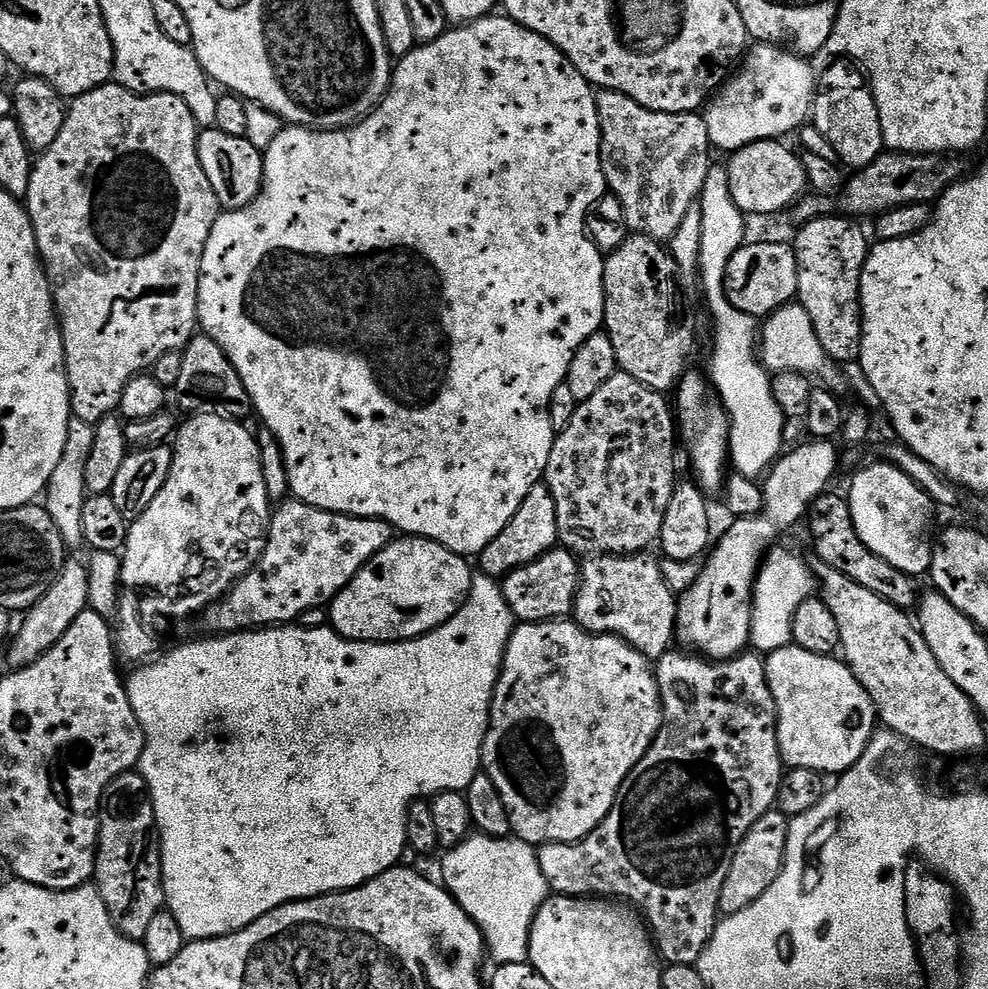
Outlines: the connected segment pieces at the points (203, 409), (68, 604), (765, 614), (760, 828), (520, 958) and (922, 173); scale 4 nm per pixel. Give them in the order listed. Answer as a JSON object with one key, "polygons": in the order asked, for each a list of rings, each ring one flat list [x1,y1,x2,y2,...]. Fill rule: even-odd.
{"polygons":[[[203,334,193,336,183,348,182,370,174,392,180,395,180,408,184,414,218,414,220,418,244,422,254,412,252,399,238,370,234,370,234,362,230,362,226,350,222,350,214,338]],[[65,559,64,569,46,590,46,594,42,594,39,602,23,613,24,621,21,624,19,621,14,635,7,645,7,647,9,646,9,665,7,667,15,670,38,662,38,658,42,658,42,654,46,654,46,650,54,647,58,638,62,638,62,634,66,634,66,630,70,630,70,626,74,626,74,618,78,618,78,614,82,614,88,608,89,594,90,578,88,577,87,563,83,559]],[[773,547,764,557,752,590,750,644,757,653,767,654,792,644,792,619,802,602,813,599,814,577,811,567,788,548]],[[778,811,762,814,762,818,758,818,758,822,754,822,754,826,750,826,750,830,740,839,739,844,735,845,720,881,718,909,724,916,733,916,746,910,746,906,762,898,774,878,778,878,786,854,789,823,789,817]],[[483,834,469,835,457,848,449,848,444,855,443,887,462,906,462,910,476,923,480,935,484,938,486,952,496,959,497,965,523,964,529,959,530,945,528,939,532,933,532,923,536,920,538,910,550,895,550,880,544,877,544,868,536,857,537,849,524,840,505,838,499,840]],[[885,151,874,162,857,171,843,185,839,193,841,213,852,218,875,218,883,212,901,208,907,204,928,204,939,200,949,186,961,179,960,164,956,158,943,155,911,156,909,152],[852,180,852,181,851,181]]]}

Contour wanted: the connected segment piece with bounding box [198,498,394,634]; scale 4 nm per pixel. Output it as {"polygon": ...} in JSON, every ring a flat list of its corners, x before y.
{"polygon":[[295,498,285,499,283,502,275,505,272,513,272,521,268,523,268,541,264,547,264,552,258,558,258,562,253,568,243,576,241,580,236,581,232,585,232,589,221,596,219,600,208,605,203,612,199,613,198,620,205,628,208,634,227,634,229,632,247,632,258,628,270,628,273,626,288,626,293,622,299,621,300,615,304,611,311,608,324,608,331,605,332,599,352,581,358,574,358,570,362,570,362,566,366,566,366,562,370,562,370,558,374,558,374,554,378,554,386,545,392,543,394,539,394,529,391,524,387,524,385,520,377,520,375,516,343,516,341,512,327,512,321,508,310,506,306,502]]}

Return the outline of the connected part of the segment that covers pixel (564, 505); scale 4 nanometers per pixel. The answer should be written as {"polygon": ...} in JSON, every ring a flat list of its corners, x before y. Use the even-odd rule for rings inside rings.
{"polygon":[[618,370,594,398,577,403,574,418,553,439,543,483,554,498,559,543,577,557,630,556,659,541,666,508,678,483,678,420,673,405,664,400,661,393]]}

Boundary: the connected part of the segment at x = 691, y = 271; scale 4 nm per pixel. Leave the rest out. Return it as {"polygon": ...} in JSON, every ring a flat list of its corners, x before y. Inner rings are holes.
{"polygon":[[713,163,706,174,706,182,700,191,698,207,694,206,682,218,682,224,672,235,670,251,676,263,676,276,680,279,680,290,685,301,692,300,696,296,696,271,700,268,700,276,704,279,704,296,708,299,708,308,712,311,712,320,716,323,716,337,712,340,712,376,710,384,715,395,728,413,728,455,730,464,739,475,749,478,760,478,771,469,781,455,784,444,784,424,786,417,774,402,770,373,758,359,757,348,757,317,750,314,742,314,742,310,734,310,724,297,724,271,730,262,730,258,738,251,740,245,745,243,744,236,745,213,738,210,734,198,730,194,730,178,727,167,723,163]]}

